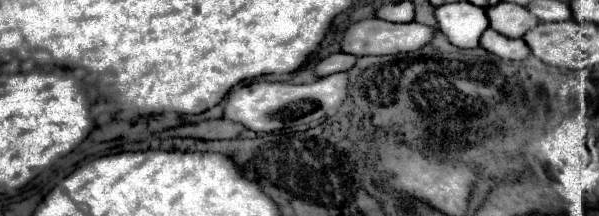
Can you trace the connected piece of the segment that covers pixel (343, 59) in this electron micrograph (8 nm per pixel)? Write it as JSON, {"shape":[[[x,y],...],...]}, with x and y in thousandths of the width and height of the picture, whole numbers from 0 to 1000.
{"shape":[[[573,241],[553,250],[553,259],[546,259],[546,269],[539,269],[539,278],[529,287],[529,306],[526,306],[526,352],[539,361],[539,352],[546,352],[546,343],[576,333],[576,324],[583,324],[583,315],[593,296],[593,278],[596,278],[593,259],[583,259],[583,250],[573,250]]]}

